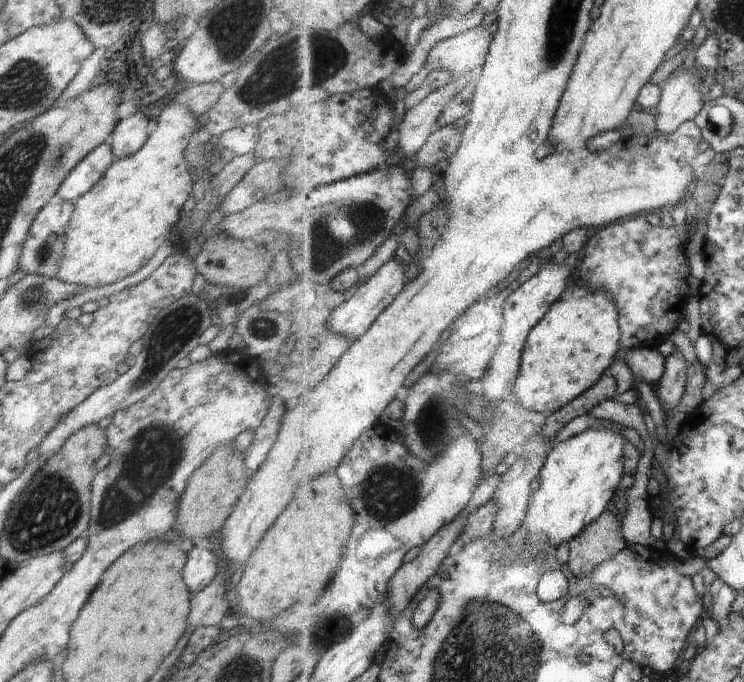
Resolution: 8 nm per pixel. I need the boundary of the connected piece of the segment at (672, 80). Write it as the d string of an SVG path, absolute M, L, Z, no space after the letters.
M680 65L674 70L668 77L667 81L662 82L662 98L660 98L660 104L655 109L656 129L661 132L672 134L676 130L682 128L682 124L686 121L691 121L702 112L705 103L703 100L703 94L698 90L698 80L702 79L700 70L696 67L693 70L686 70L684 66Z

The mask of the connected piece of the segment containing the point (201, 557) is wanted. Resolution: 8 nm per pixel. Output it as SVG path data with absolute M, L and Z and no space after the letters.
M195 543L194 548L187 552L182 578L190 593L204 590L214 580L217 574L217 557L202 543Z

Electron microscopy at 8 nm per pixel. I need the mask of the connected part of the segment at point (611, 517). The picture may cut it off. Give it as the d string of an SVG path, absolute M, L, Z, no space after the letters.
M612 510L606 511L571 542L568 565L578 578L592 576L598 567L616 558L630 545L623 523Z

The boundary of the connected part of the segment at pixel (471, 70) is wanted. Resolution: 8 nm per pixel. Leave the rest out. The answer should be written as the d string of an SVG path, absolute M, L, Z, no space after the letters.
M476 27L444 39L430 50L425 67L429 71L444 69L464 75L479 74L489 58L493 38L488 28Z

